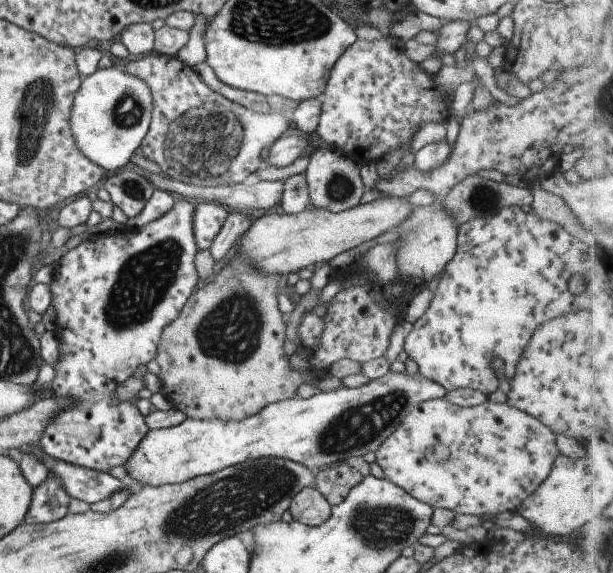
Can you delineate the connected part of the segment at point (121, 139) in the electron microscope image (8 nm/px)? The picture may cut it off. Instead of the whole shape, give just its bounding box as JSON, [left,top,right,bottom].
[69,64,153,175]

